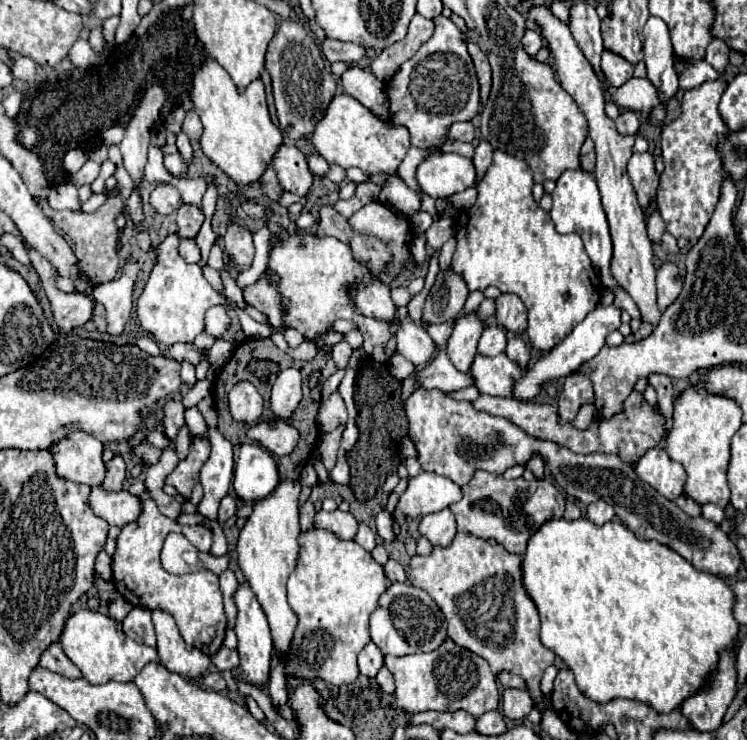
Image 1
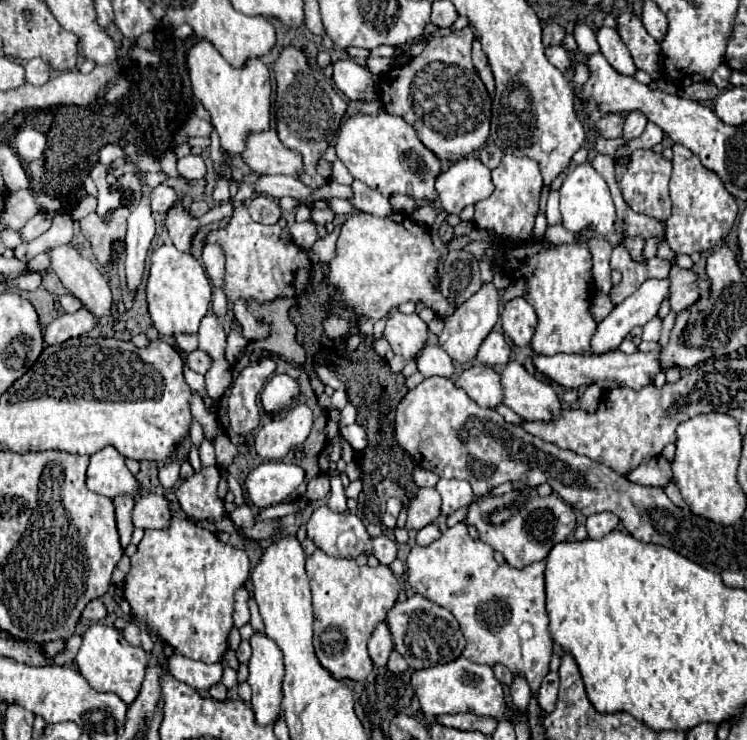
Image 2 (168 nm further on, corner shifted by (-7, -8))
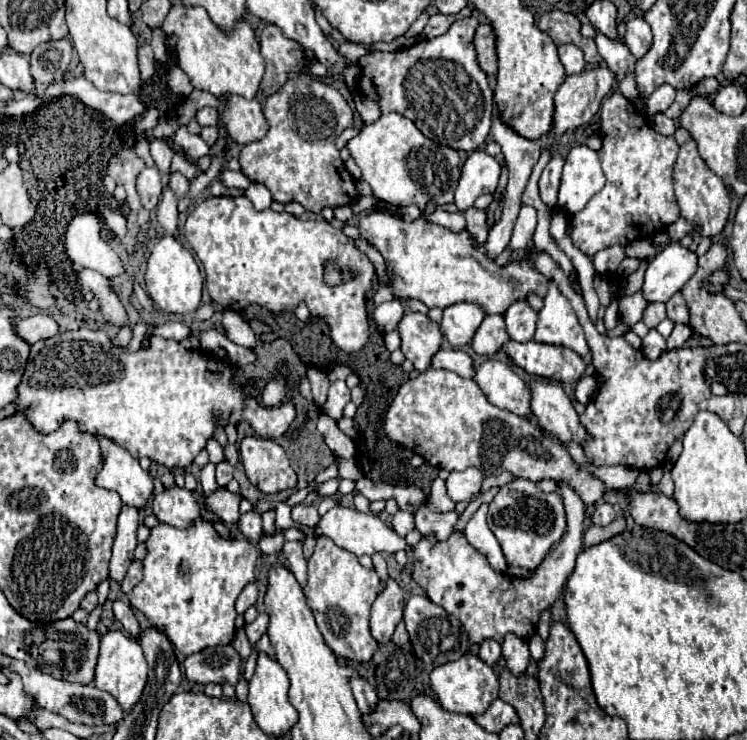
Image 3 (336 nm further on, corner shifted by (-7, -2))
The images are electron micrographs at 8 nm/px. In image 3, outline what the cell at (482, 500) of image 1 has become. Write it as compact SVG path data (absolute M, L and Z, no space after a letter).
M517 478L505 484L499 490L499 494L491 500L489 528L497 536L509 566L521 566L527 570L535 570L535 566L541 564L541 560L551 550L551 546L557 544L567 530L563 498L557 492L545 494L539 490L537 484Z

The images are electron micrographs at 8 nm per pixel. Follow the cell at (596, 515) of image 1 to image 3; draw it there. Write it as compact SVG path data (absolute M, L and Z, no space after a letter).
M607 502L599 504L599 506L595 508L593 516L591 516L591 522L593 522L595 526L607 526L607 524L611 524L613 520L615 520L615 510L613 510L613 506L607 504Z

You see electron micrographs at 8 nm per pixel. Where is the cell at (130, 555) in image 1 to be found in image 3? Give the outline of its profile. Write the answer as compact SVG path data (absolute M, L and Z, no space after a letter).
M197 518L187 528L175 528L167 524L157 524L151 528L151 536L145 542L147 556L143 558L143 580L127 594L127 600L133 608L143 612L147 620L163 630L167 638L175 644L175 648L183 654L195 654L203 648L211 646L225 646L235 636L235 600L245 584L255 580L255 562L257 562L257 550L255 546L241 538L241 540L227 540L223 538L215 526L205 520Z

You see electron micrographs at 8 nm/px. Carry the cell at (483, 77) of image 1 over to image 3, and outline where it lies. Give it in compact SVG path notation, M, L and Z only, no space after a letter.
M479 24L475 38L475 52L477 52L477 62L481 66L481 70L489 76L495 78L497 76L497 56L495 56L495 36L493 36L493 28L489 24Z

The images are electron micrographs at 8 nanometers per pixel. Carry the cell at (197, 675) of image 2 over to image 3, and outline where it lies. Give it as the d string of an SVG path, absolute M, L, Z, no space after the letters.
M231 644L227 646L215 646L207 648L203 652L191 654L183 660L185 676L199 684L237 684L237 678L241 674L243 660L235 652Z

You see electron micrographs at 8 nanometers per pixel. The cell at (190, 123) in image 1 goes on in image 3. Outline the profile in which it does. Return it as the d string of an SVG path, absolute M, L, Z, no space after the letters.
M201 108L197 112L197 124L203 128L203 126L217 126L217 112L215 108Z

